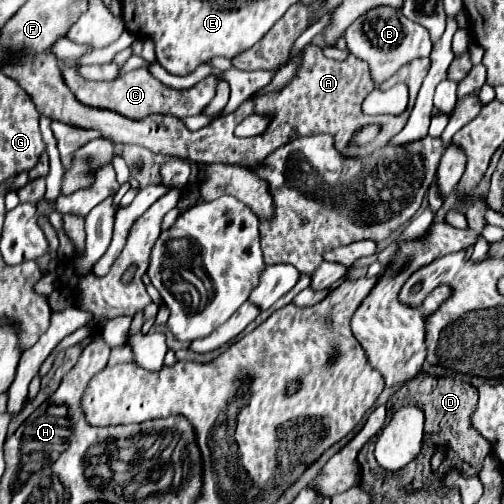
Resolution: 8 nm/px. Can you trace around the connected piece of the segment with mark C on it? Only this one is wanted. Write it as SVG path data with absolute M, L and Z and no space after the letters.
M59 62L59 70L63 74L63 80L67 82L69 90L75 94L75 98L91 108L101 108L101 110L111 110L119 112L125 118L139 120L145 118L147 114L169 114L177 118L187 118L187 116L197 116L205 110L205 106L213 100L215 96L215 86L217 86L217 76L209 74L205 80L195 84L191 90L173 90L159 80L151 76L149 70L139 68L133 72L127 72L123 78L117 78L113 82L89 82L79 74L77 64L67 64Z

